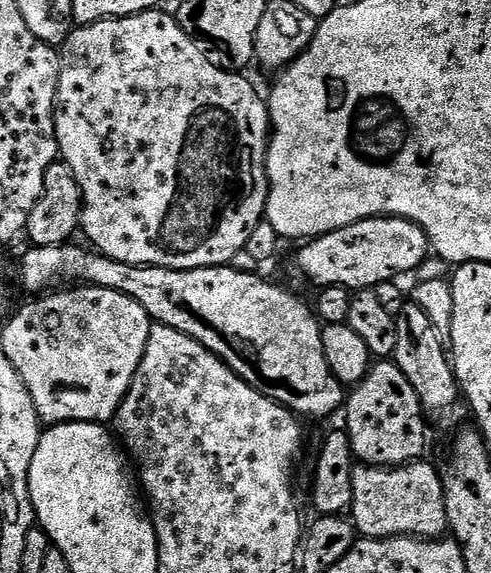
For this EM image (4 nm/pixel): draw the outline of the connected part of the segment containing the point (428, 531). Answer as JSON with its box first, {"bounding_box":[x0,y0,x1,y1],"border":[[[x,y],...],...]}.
{"bounding_box":[349,463,447,540],"border":[[[359,463],[355,467],[349,515],[359,537],[392,540],[395,536],[413,536],[436,540],[447,535],[442,472],[426,463],[404,464],[401,468],[376,468]]]}

